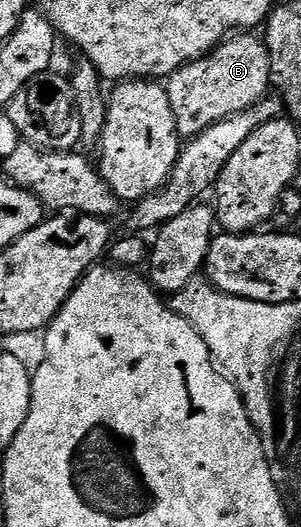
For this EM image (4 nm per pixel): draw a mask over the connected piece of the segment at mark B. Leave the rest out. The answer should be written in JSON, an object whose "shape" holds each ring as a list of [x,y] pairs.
{"shape":[[[233,34],[225,38],[209,55],[195,59],[178,68],[173,75],[167,76],[170,109],[174,109],[174,121],[181,140],[193,139],[210,129],[210,125],[228,119],[231,115],[241,115],[269,94],[272,74],[268,49],[263,38],[256,36],[255,39],[254,35]]]}

